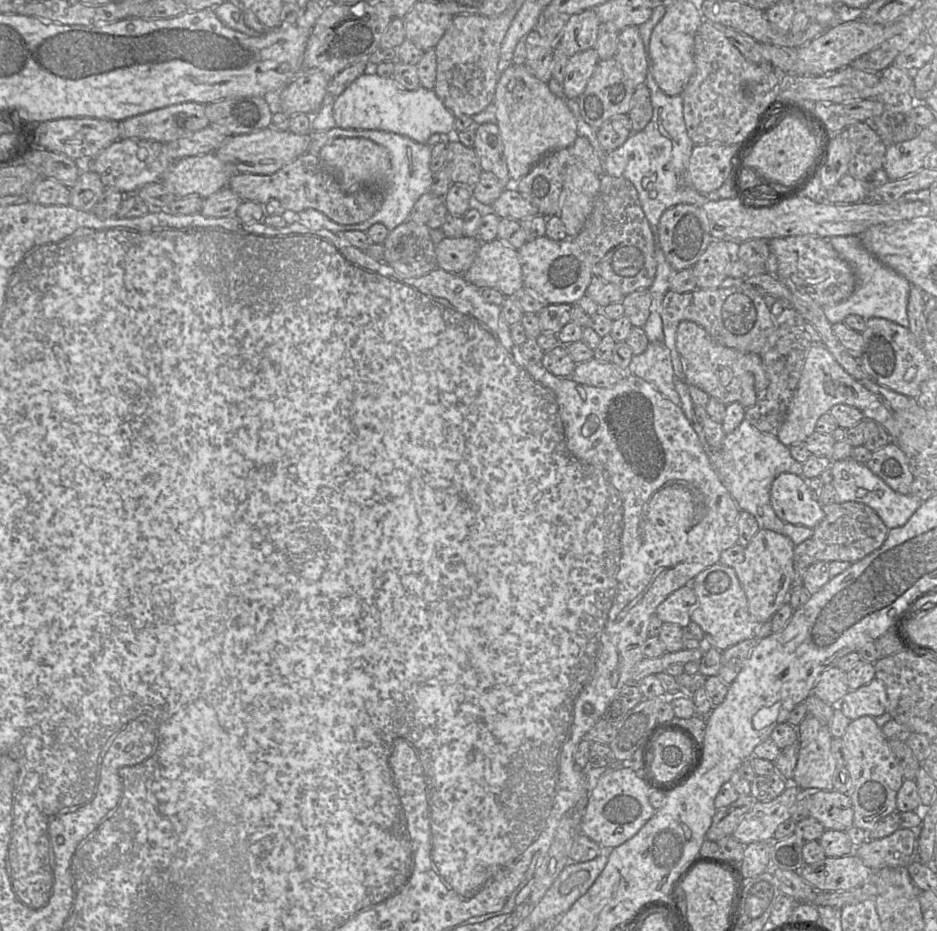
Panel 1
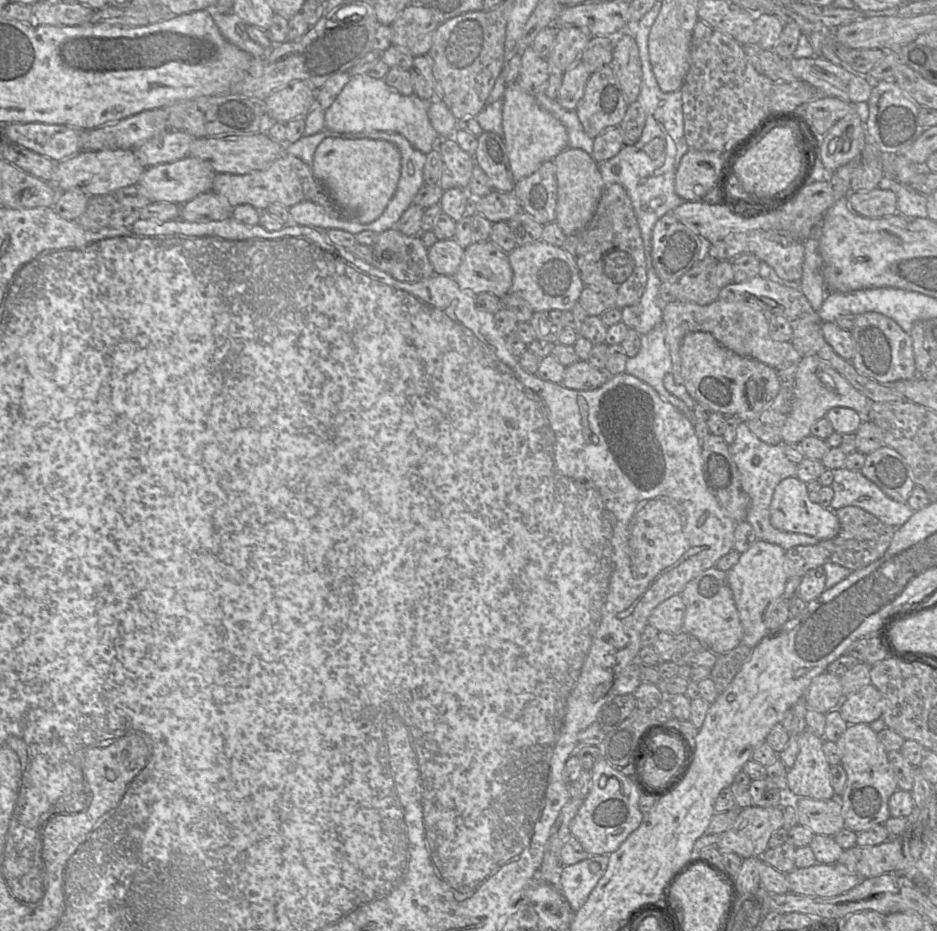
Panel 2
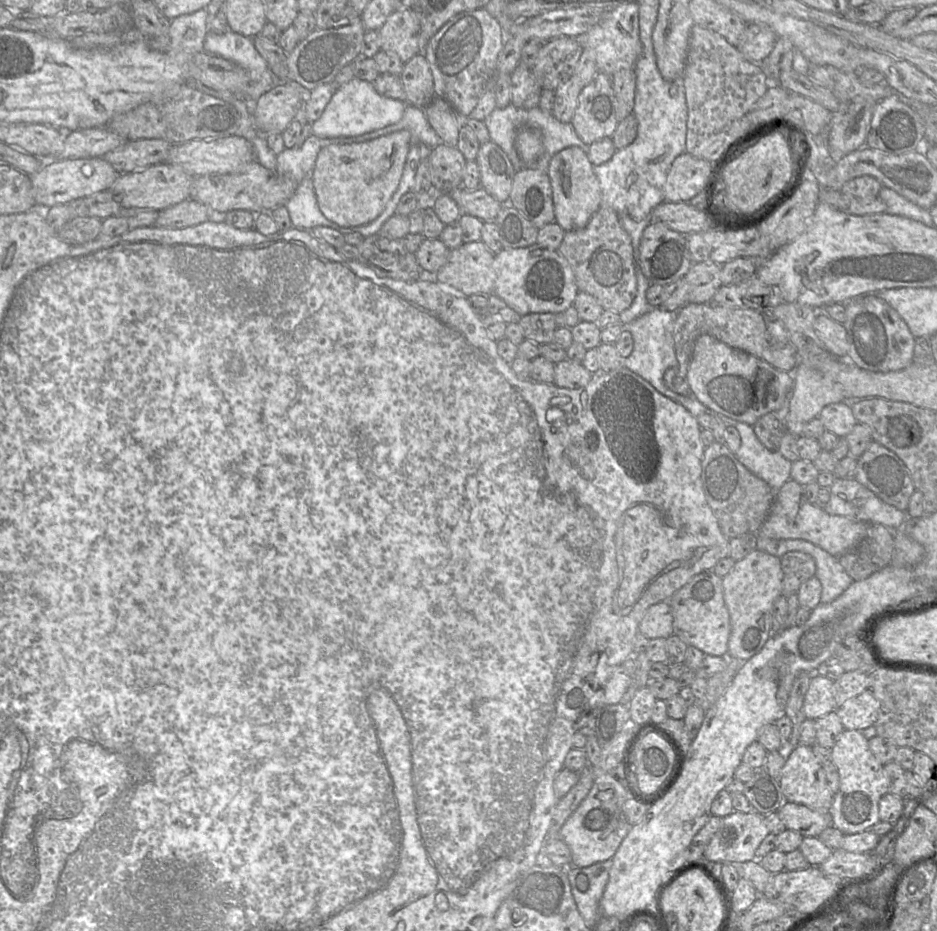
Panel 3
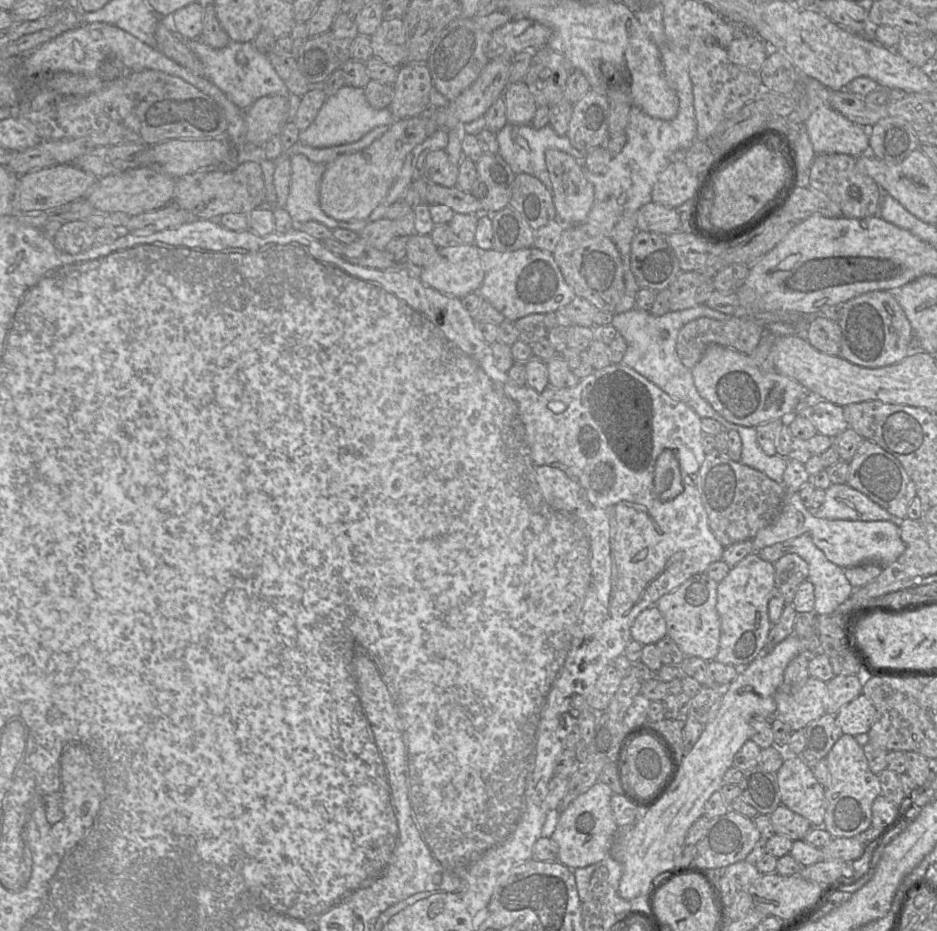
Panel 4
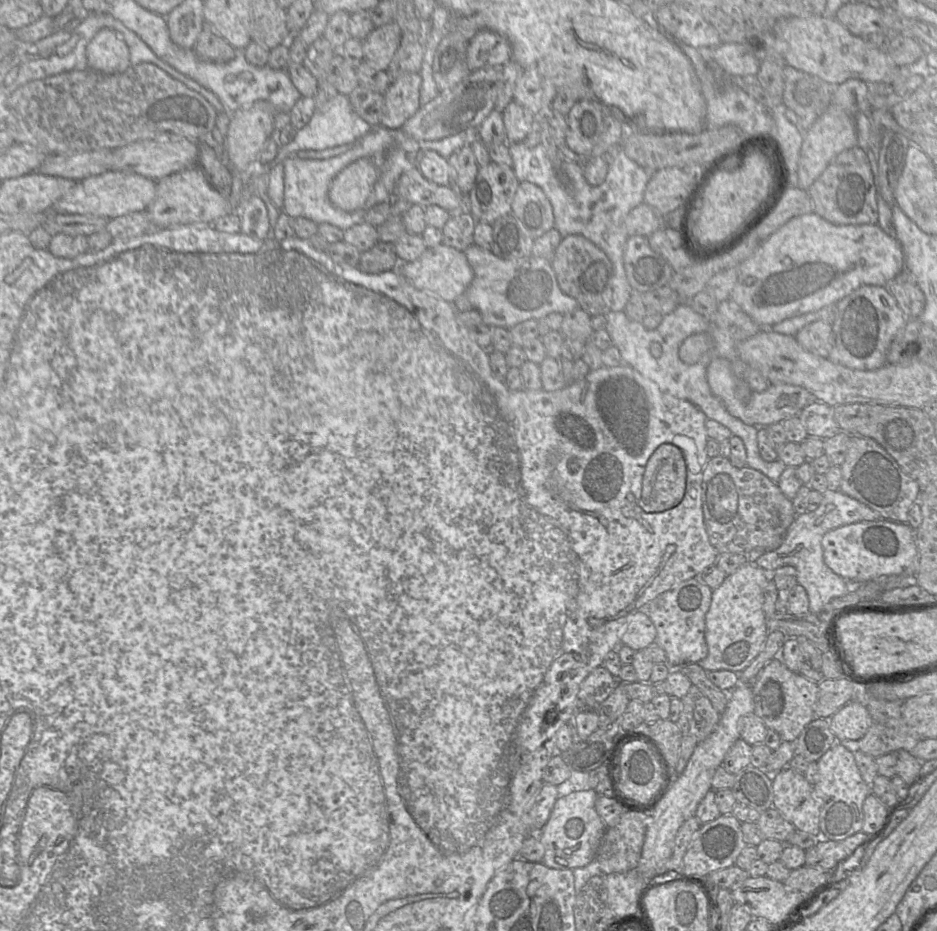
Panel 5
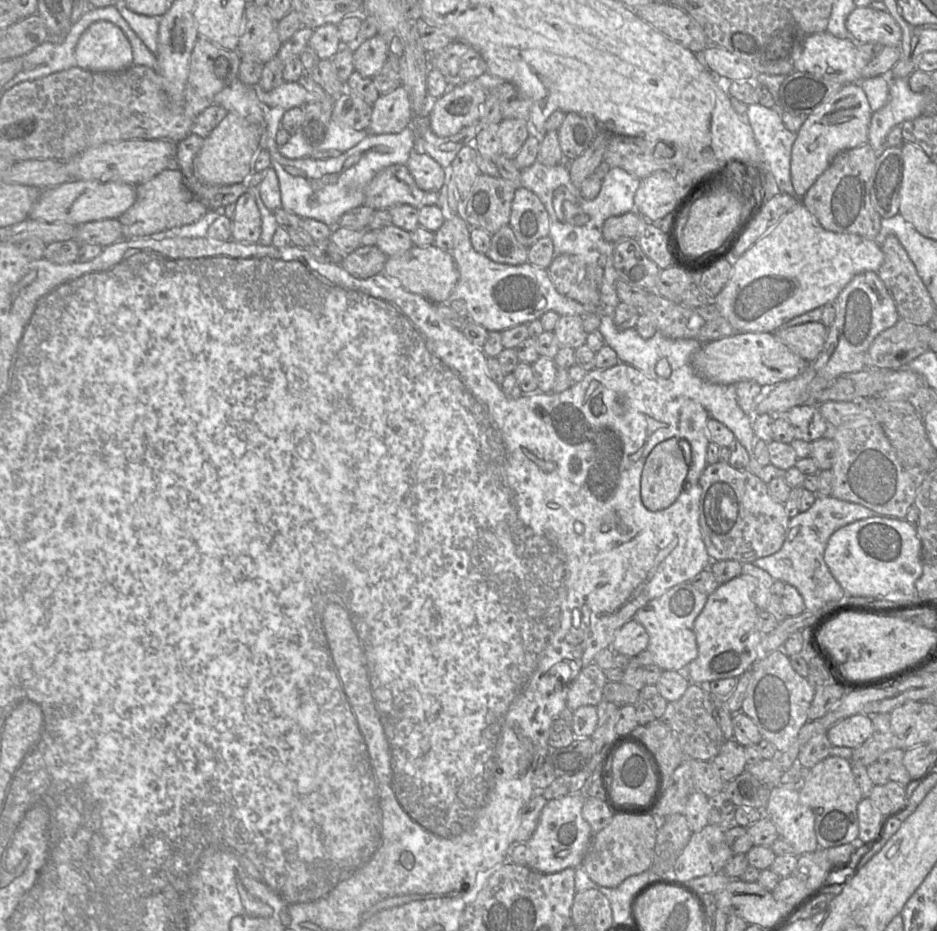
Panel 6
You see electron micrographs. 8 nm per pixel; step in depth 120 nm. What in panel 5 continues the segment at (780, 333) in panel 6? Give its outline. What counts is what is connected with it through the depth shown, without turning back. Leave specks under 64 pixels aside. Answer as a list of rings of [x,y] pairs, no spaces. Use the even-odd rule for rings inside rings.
[[[821,319],[804,326],[794,337],[804,349],[824,358],[833,347],[832,325]]]

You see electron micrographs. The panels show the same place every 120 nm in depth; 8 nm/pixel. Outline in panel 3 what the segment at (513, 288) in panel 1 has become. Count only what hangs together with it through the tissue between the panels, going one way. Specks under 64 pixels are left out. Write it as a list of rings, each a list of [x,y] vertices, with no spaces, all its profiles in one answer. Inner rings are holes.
[[[482,241],[462,244],[451,249],[445,265],[428,277],[465,296],[491,295],[496,281],[494,256]]]

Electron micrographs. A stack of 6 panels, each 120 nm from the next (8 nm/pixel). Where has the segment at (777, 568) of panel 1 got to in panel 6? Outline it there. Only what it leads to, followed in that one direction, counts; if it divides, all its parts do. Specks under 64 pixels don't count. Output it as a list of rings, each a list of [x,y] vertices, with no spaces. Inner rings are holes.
[[[741,574],[720,584],[708,596],[694,623],[698,656],[684,669],[691,683],[709,684],[713,680],[740,677],[762,656],[763,634],[758,628],[758,608],[753,601],[757,579]]]

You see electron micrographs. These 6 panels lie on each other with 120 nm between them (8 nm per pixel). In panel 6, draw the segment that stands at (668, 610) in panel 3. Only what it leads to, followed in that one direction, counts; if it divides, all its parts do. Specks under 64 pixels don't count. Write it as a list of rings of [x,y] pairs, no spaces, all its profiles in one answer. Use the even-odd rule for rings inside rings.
[[[630,619],[617,631],[611,647],[616,653],[635,657],[647,649],[649,635],[645,627],[636,619]]]

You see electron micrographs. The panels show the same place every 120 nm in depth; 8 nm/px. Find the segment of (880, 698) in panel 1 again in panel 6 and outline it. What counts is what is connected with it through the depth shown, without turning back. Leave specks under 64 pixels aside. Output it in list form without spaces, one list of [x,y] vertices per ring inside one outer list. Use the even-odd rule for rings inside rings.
[[[858,713],[841,719],[827,730],[833,746],[855,749],[862,745],[873,733],[873,722],[868,714]]]

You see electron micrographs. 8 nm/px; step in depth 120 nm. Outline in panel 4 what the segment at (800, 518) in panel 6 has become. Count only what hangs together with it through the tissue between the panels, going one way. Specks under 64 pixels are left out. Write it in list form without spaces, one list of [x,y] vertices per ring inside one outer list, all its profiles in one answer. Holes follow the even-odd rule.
[[[847,483],[831,484],[825,490],[823,504],[811,513],[827,520],[891,521],[900,525],[900,520],[870,500]],[[802,534],[796,538],[765,547],[758,551],[757,554],[762,560],[772,564],[787,554],[797,554],[804,559],[809,568],[807,580],[814,585],[814,612],[817,614],[827,615],[835,613],[854,590],[844,574],[844,569],[830,562],[814,544],[809,534]]]

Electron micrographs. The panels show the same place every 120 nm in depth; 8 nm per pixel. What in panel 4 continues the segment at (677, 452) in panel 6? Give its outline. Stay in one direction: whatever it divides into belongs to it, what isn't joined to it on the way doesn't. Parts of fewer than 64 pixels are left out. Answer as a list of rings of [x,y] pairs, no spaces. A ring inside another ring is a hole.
[[[665,449],[658,456],[653,480],[653,492],[661,501],[675,499],[683,491],[679,461],[673,450]]]

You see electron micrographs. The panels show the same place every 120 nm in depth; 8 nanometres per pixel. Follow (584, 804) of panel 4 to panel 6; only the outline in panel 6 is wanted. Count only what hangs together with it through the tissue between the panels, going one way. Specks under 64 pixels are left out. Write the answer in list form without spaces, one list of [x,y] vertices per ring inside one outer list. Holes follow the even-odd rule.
[[[571,793],[548,800],[542,808],[537,826],[526,842],[530,849],[530,861],[527,866],[544,873],[552,874],[566,868],[582,865],[594,832],[582,816],[585,794]]]

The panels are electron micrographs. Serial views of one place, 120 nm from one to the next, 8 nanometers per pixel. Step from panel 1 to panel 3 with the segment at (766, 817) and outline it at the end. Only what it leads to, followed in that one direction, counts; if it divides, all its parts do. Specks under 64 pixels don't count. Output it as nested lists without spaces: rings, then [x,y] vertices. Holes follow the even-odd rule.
[[[733,811],[721,819],[704,858],[713,862],[742,863],[755,859],[756,850],[770,833],[764,815]]]

